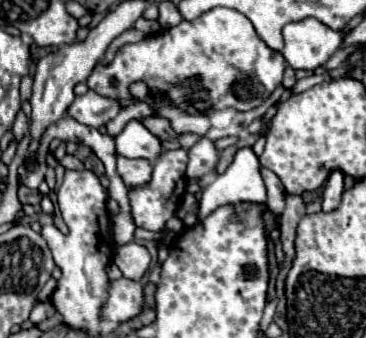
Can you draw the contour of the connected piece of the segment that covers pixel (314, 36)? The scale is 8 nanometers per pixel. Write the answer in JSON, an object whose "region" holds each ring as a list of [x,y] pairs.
{"region":[[[316,18],[290,22],[284,26],[282,34],[282,56],[294,70],[314,70],[326,64],[328,58],[340,48],[344,38],[344,32],[336,32]]]}

